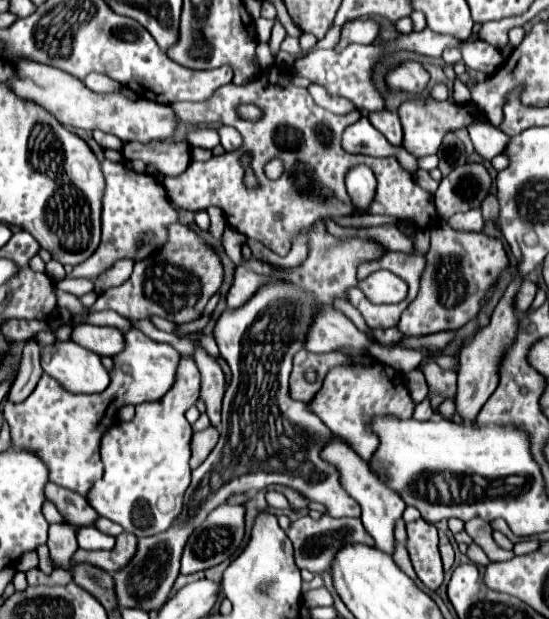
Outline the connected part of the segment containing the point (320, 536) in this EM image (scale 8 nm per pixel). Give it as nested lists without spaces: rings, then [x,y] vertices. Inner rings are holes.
[[[323,514],[319,520],[313,520],[311,516],[297,518],[295,522],[291,522],[291,526],[287,530],[287,536],[289,536],[289,540],[293,542],[293,548],[295,548],[297,568],[301,568],[301,570],[307,568],[313,574],[329,572],[335,552],[345,548],[347,544],[373,546],[373,538],[365,532],[365,528],[361,524],[361,518],[331,518],[327,514]]]

